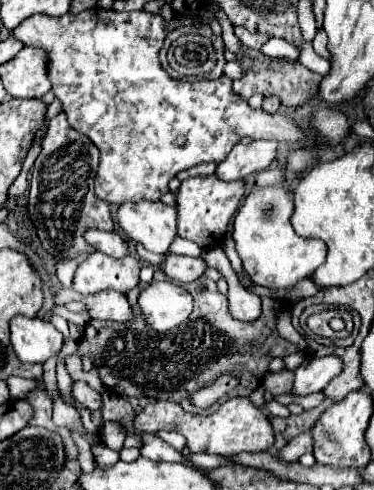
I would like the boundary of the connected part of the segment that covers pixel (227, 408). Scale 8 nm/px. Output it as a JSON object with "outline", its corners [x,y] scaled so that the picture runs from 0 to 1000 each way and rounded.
{"outline":[[[620,810],[588,827],[583,839],[561,847],[508,847],[476,822],[460,818],[417,818],[385,831],[358,855],[364,880],[417,884],[428,876],[476,880],[497,892],[503,916],[513,924],[572,924],[572,929],[636,929],[647,920],[695,924],[733,908],[733,884],[722,876],[722,855],[711,839],[684,835],[663,810]]]}

